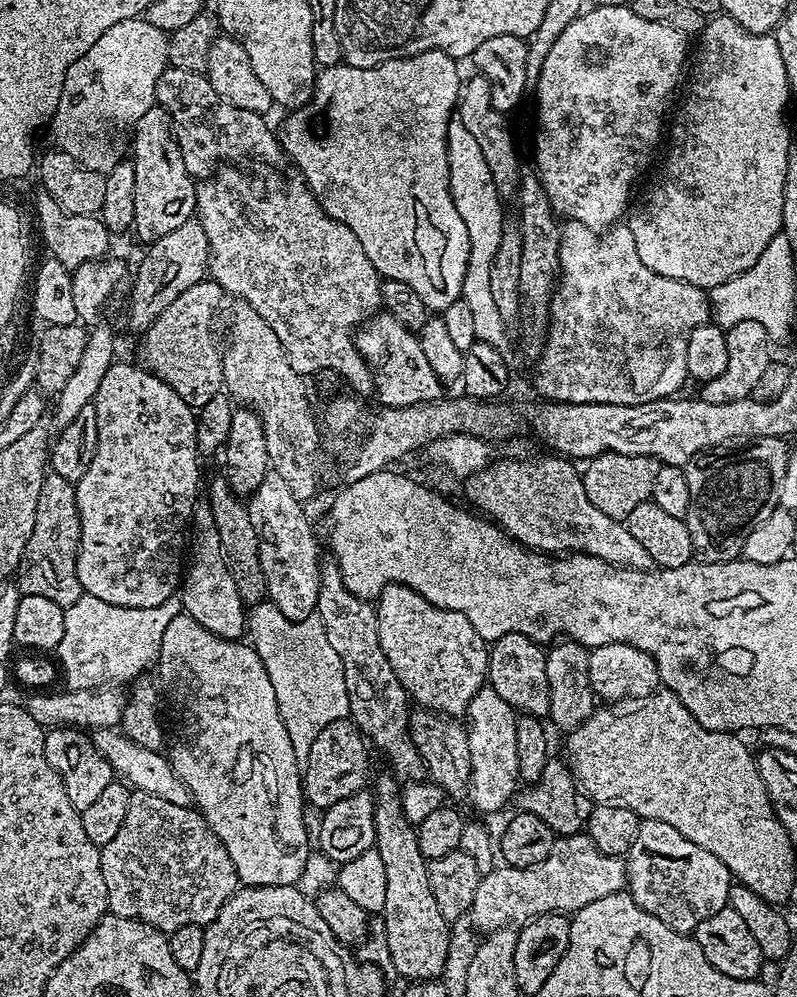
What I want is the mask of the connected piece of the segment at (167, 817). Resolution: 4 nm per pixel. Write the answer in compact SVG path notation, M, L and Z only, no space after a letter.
M133 791L122 827L109 844L100 848L100 869L106 878L108 912L127 920L140 920L165 934L178 926L206 926L218 918L218 910L233 896L238 887L234 862L226 854L226 846L214 834L199 811L192 806L174 806L158 794Z

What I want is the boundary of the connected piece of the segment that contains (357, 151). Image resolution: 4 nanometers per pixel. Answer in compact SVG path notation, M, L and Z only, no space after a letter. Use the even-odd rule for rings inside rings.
M426 50L425 52L412 52L401 54L394 60L387 60L378 66L359 68L346 63L335 64L329 68L320 68L317 71L312 90L312 96L302 107L287 113L288 121L284 124L282 132L282 148L290 159L296 163L299 175L311 192L316 195L316 200L322 206L324 213L333 216L350 230L354 230L354 238L362 242L362 250L366 250L366 258L374 262L384 280L397 280L406 282L418 298L428 308L429 313L442 314L446 306L464 295L464 279L470 258L470 238L466 230L466 222L462 222L462 214L452 201L452 192L448 189L448 125L454 116L454 109L458 104L458 97L462 87L462 75L456 69L457 61L442 50Z

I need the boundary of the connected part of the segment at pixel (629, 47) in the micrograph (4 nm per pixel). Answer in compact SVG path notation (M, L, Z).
M601 3L597 8L591 8L581 12L574 22L570 22L570 26L566 26L566 30L562 30L562 34L558 34L558 42L550 46L550 54L546 54L546 62L542 62L540 76L534 81L534 163L554 212L603 233L629 211L632 183L647 170L660 144L668 99L680 75L682 80L686 72L684 59L690 56L690 40L674 30L674 26L666 26L650 18L638 18L630 6L606 6Z

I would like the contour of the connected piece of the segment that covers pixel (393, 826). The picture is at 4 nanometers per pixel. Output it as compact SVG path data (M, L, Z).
M385 774L376 780L374 787L374 849L380 853L386 868L386 902L382 913L387 945L395 974L405 976L405 981L435 980L443 977L450 921L442 918L438 902L430 891L428 861L418 850L415 827L402 810L402 788L395 776Z

